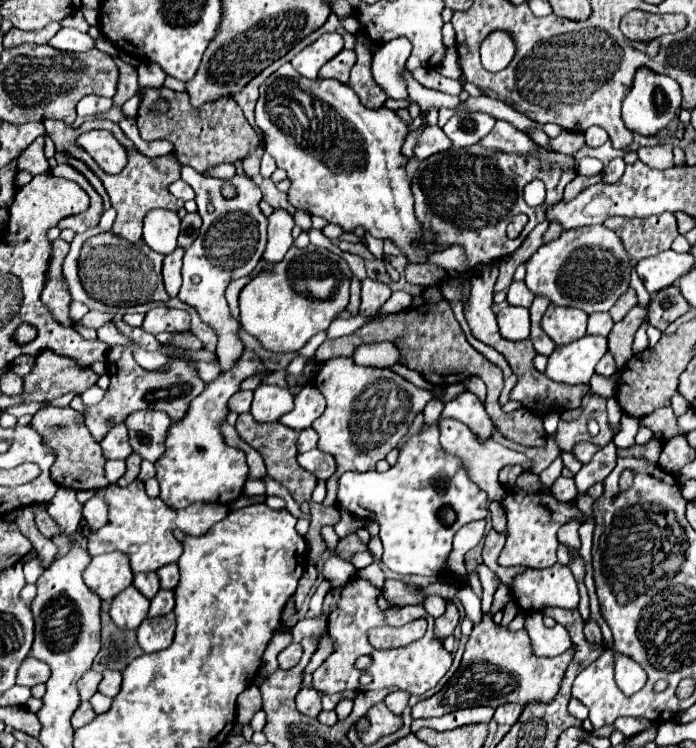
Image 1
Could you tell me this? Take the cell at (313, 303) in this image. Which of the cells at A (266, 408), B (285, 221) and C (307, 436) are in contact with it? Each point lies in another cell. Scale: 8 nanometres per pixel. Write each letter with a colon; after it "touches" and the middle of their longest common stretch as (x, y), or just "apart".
A: apart
B: touches (284, 255)
C: apart

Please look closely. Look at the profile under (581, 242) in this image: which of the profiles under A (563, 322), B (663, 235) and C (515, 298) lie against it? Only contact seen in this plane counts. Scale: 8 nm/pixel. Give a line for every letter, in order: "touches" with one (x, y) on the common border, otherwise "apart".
A: touches (570, 306)
B: touches (620, 241)
C: touches (528, 288)

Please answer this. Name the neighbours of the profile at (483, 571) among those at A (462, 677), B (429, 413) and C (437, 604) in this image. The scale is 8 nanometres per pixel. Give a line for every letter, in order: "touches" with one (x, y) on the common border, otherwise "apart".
A: touches (492, 599)
B: apart
C: apart

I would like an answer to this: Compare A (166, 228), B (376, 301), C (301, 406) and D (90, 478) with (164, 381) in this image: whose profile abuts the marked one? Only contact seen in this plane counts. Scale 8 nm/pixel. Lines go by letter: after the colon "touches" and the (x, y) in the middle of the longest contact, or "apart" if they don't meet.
A: apart
B: apart
C: apart
D: touches (88, 430)

